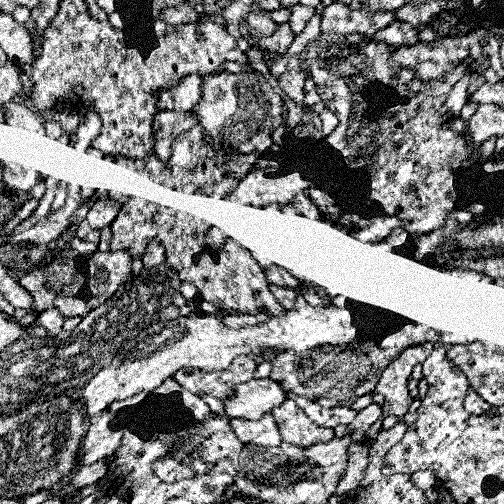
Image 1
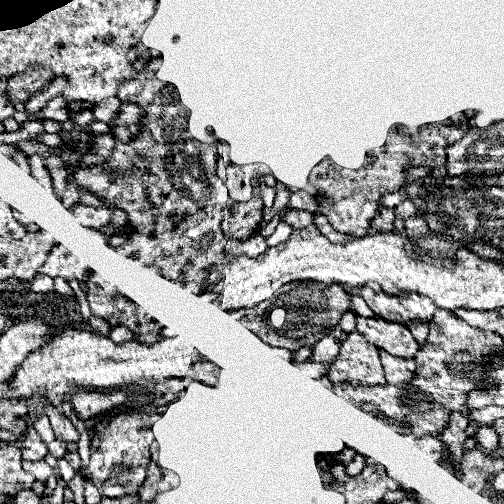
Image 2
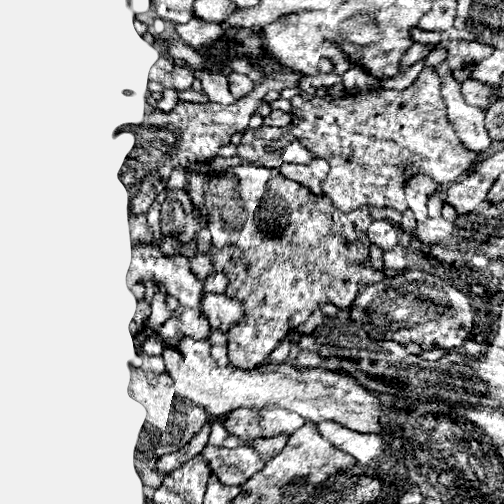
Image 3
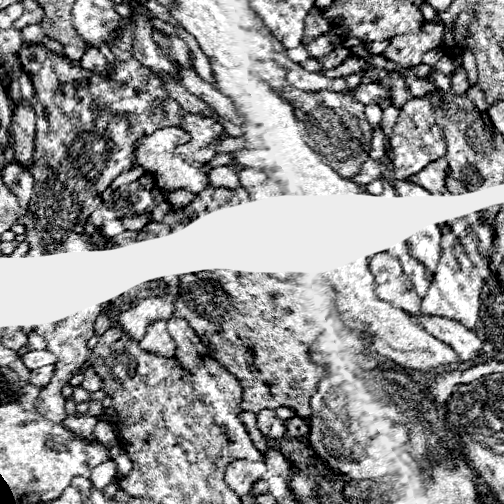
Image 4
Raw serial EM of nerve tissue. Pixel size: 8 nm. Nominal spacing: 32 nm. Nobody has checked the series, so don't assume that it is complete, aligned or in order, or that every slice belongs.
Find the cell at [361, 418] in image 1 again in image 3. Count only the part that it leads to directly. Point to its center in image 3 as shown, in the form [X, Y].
[153, 479]

